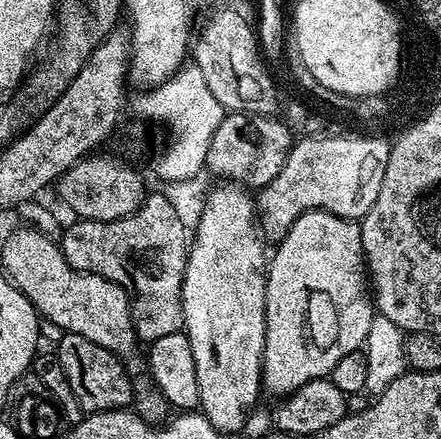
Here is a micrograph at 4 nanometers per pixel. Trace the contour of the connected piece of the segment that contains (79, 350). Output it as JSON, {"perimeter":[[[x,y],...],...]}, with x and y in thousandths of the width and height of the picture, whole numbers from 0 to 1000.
{"perimeter":[[[152,759],[138,761],[132,815],[136,836],[150,850],[150,868],[159,868],[159,886],[168,886],[168,904],[193,938],[270,936],[302,916],[302,856],[279,836],[274,811],[256,800],[231,795],[213,777],[195,777],[195,768],[177,768]]]}

